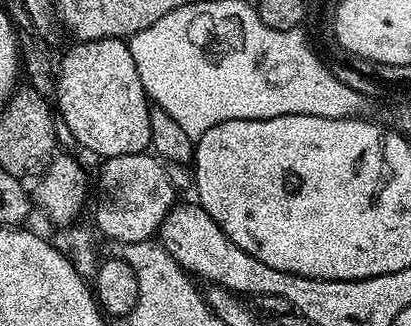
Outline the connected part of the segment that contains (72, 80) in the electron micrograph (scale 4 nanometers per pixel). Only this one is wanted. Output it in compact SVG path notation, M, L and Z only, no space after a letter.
M113 38L75 45L56 68L56 112L71 130L77 147L87 148L99 158L145 153L151 147L151 101L136 74L129 43Z

